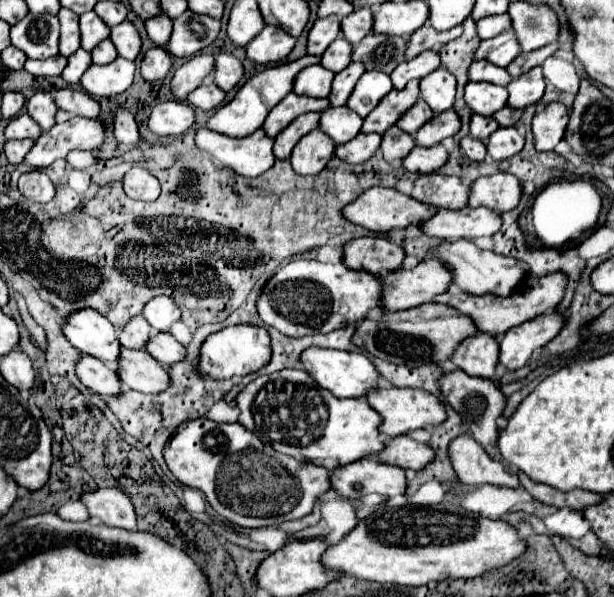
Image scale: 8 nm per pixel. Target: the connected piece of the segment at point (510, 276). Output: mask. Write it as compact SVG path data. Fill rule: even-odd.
M459 239L453 243L443 243L435 247L433 257L441 259L445 265L449 265L449 271L453 273L453 283L459 285L463 291L469 291L471 295L499 295L499 297L509 297L517 287L525 281L527 277L527 265L523 265L517 259L497 255L493 251L481 251L473 241L469 239Z

